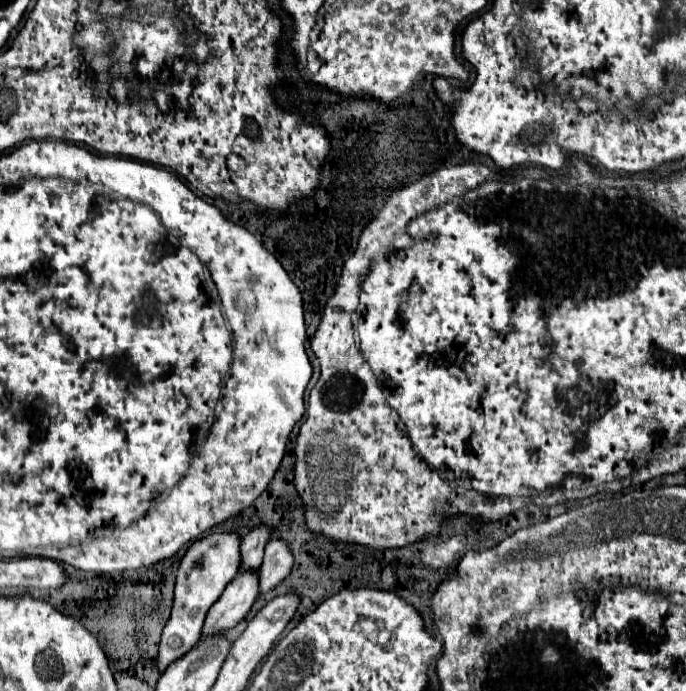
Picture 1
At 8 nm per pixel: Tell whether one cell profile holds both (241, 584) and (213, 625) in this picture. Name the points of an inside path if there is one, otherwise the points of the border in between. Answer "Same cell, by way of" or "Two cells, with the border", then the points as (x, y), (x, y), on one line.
Same cell, by way of (212, 622)

